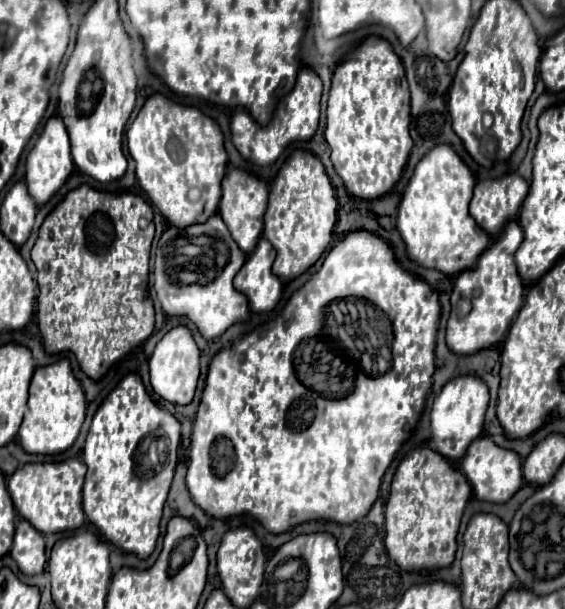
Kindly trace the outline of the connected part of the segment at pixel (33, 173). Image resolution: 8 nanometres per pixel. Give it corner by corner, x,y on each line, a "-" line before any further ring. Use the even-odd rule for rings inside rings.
49,118
37,144
27,156
27,172
25,172
25,184
31,194
31,198
37,202
37,206
47,204
57,190
65,184
69,174
73,172
73,158
69,154
69,134
65,134
65,124
61,118

